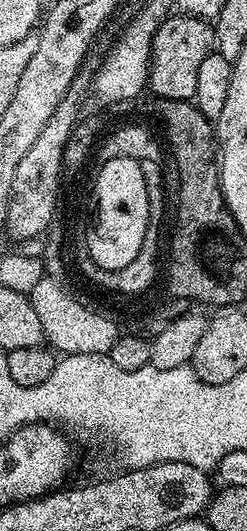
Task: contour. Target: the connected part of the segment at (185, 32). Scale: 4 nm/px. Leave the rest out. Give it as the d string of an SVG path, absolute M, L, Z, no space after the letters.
M197 16L169 17L153 40L153 62L149 73L149 85L156 96L167 100L192 100L198 84L199 67L205 58L213 55L217 47L215 27Z

